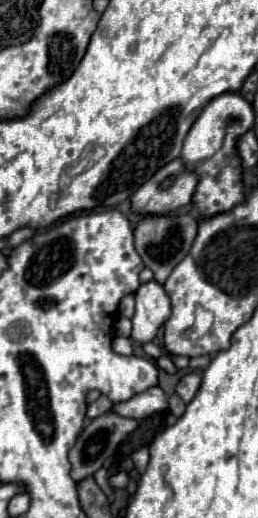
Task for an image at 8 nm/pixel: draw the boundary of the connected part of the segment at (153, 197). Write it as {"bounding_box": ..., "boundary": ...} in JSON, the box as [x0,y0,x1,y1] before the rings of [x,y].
{"bounding_box":[132,157,200,215],"boundary":[[[178,157],[164,165],[132,195],[132,209],[140,215],[158,213],[166,215],[188,205],[194,197],[200,177],[194,171],[188,171],[184,161]]]}

